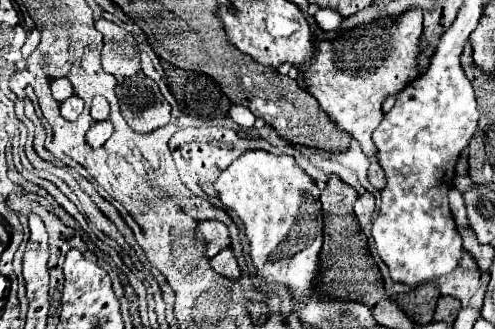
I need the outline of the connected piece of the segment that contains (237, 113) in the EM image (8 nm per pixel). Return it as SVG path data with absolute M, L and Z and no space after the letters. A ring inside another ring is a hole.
M232 106L232 108L230 108L230 116L232 116L232 120L234 120L236 124L240 124L242 128L254 126L254 120L256 120L256 116L254 116L248 108L244 108L244 106Z

